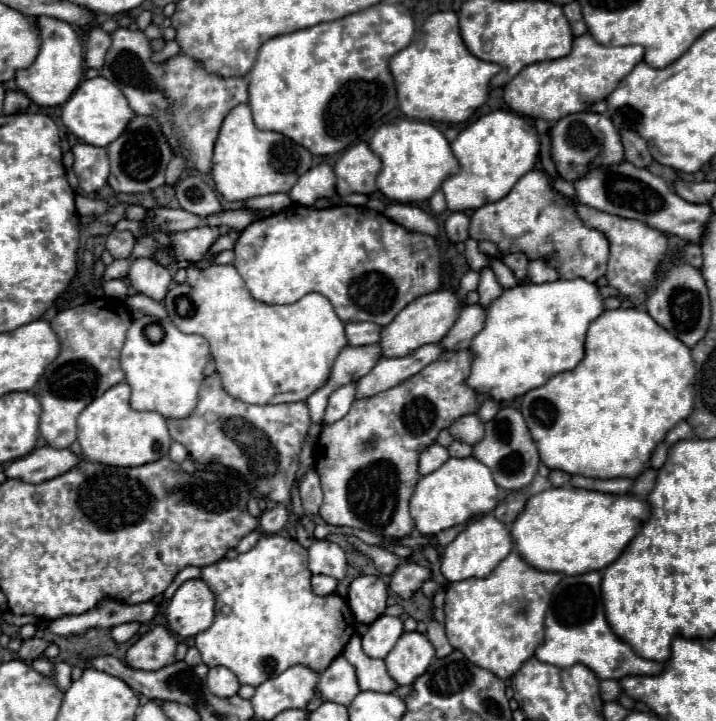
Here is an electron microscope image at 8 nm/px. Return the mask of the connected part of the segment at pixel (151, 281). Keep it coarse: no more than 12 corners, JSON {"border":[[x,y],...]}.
{"border":[[152,258],[132,260],[128,278],[156,302],[168,292],[170,272]]}

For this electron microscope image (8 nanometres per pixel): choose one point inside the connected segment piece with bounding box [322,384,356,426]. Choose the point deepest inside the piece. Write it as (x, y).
(339, 403)

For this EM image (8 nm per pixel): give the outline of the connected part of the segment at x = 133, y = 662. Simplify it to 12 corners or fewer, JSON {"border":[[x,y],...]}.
{"border":[[156,626],[128,648],[126,664],[160,670],[174,662],[176,638]]}

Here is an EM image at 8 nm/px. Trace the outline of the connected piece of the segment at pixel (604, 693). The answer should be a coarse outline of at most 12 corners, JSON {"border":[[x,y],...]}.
{"border":[[616,680],[600,682],[600,696],[604,702],[616,702],[620,686]]}

